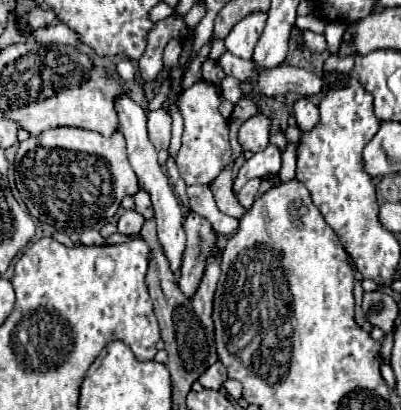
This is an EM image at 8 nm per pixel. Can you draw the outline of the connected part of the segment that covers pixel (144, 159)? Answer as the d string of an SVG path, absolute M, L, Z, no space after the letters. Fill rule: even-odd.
M121 96L117 100L117 114L119 114L119 130L123 132L123 136L127 140L129 162L131 162L135 174L139 176L141 188L147 190L147 194L151 196L151 202L153 202L159 242L161 242L163 252L165 252L165 256L171 264L171 270L175 272L175 276L179 276L179 266L181 266L181 258L183 258L183 250L185 250L185 232L183 232L183 226L181 226L183 224L183 214L181 214L179 200L173 192L173 186L171 186L165 170L157 162L157 150L155 150L155 146L151 146L151 140L147 136L147 114L129 96Z

